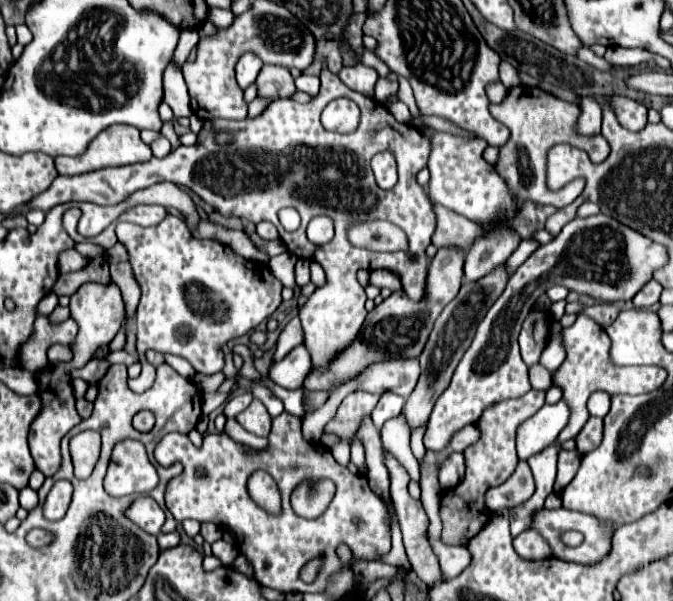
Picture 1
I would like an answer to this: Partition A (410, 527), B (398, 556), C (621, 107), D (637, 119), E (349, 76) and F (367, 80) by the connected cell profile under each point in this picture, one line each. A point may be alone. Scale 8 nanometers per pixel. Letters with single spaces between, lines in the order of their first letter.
A
B
C D
E F

